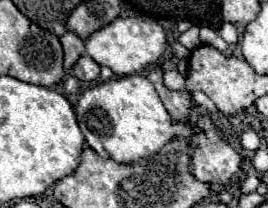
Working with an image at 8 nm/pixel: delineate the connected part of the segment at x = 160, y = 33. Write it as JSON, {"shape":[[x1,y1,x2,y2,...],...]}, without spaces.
{"shape":[[145,16,117,18,113,24,97,30,89,40,85,40,87,54,101,66,111,68,117,76,129,76,143,72,147,66,155,64,167,48,165,30,154,18]]}

